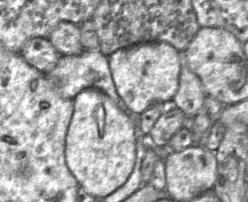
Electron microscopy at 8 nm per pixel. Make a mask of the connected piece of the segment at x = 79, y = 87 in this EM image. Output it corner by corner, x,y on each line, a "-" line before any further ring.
84,50
79,55
61,55
55,67
44,73
62,97
73,99
79,92
95,88
105,93
136,127
135,115
118,95
109,68
109,57
99,51

